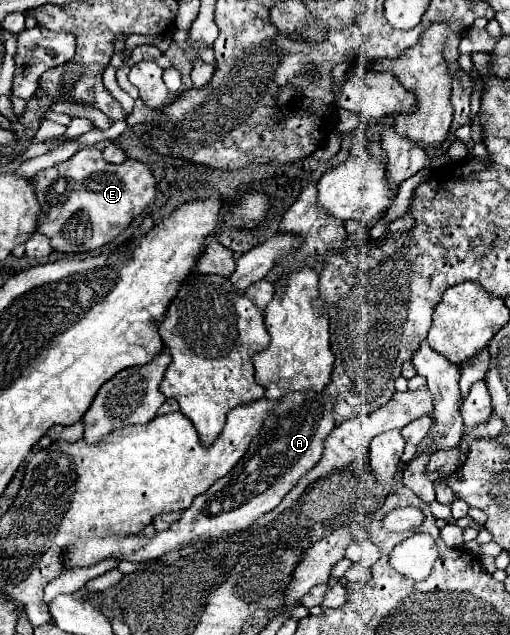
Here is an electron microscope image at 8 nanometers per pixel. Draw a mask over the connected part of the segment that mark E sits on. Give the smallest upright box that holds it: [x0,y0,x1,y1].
[35,148,155,252]

